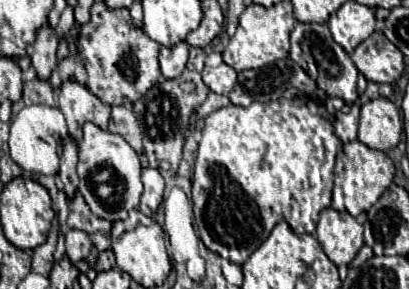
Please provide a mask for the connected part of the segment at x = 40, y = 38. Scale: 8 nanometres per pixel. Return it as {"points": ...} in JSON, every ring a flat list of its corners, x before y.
{"points":[[42,26,42,30,38,30,38,34,36,34,34,52,30,56,38,80,48,80,52,70,56,68,56,64,58,64,56,48,58,48,58,40,56,40,54,30,50,26]]}

